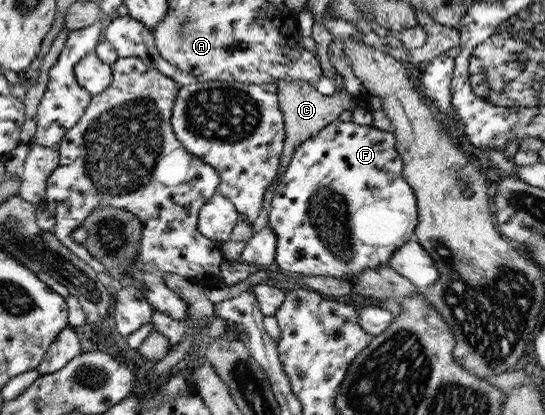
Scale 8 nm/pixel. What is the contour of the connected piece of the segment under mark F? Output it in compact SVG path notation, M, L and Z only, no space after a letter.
M333 121L327 127L324 127L317 135L312 135L309 139L303 140L293 152L291 156L291 161L279 182L279 185L275 188L275 193L273 194L273 198L271 200L271 212L268 215L268 226L271 228L271 231L275 232L276 238L276 255L275 255L275 270L279 273L283 273L285 275L326 275L327 277L336 277L337 279L343 279L345 281L349 281L350 283L355 283L359 274L362 274L363 270L375 269L381 266L384 266L391 260L391 256L396 251L397 248L401 247L407 240L412 239L414 237L415 226L418 224L418 209L415 194L413 193L413 188L407 183L407 180L403 177L402 171L404 170L404 163L399 155L399 152L395 149L395 134L392 130L383 131L375 128L374 126L367 125L357 125L357 123L353 122L343 122L343 121Z

